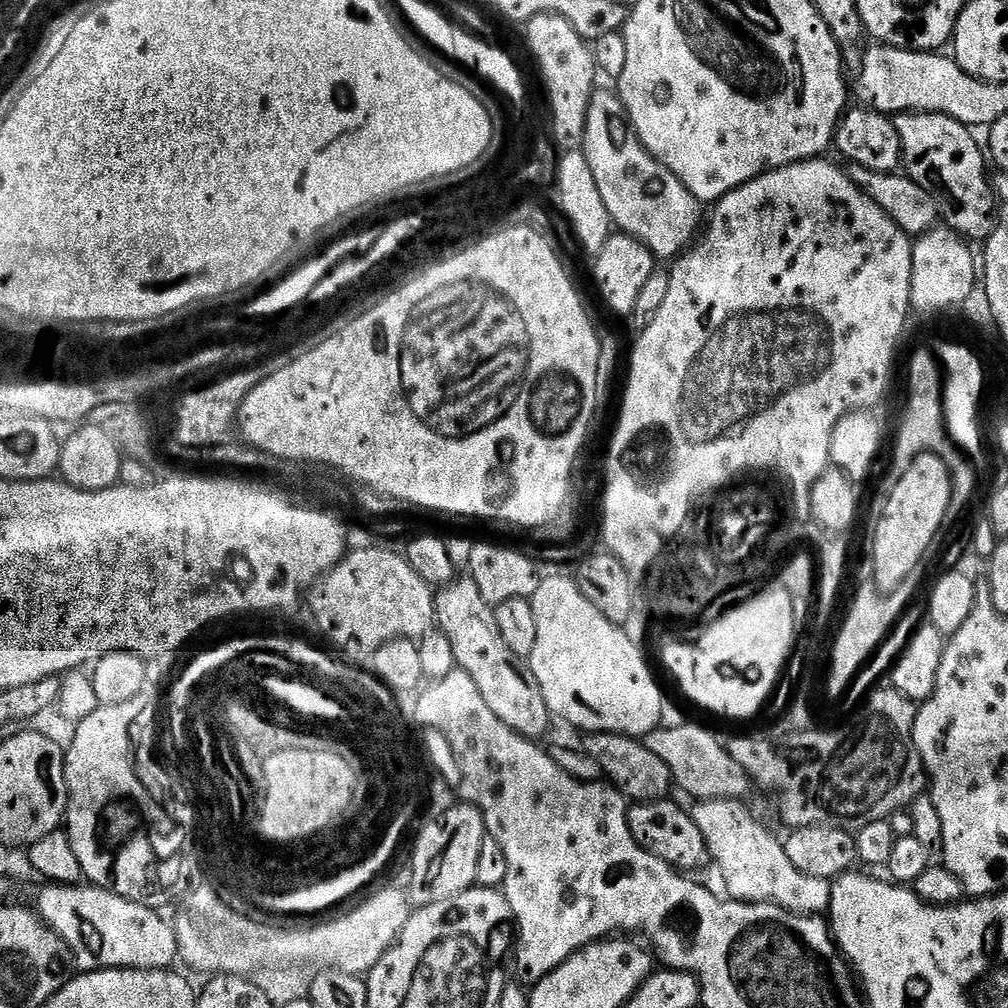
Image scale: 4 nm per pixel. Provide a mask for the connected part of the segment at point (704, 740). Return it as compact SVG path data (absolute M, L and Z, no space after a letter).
M684 724L681 728L655 728L643 737L646 750L651 750L670 766L675 787L681 788L688 796L693 796L693 801L702 800L735 800L744 798L750 789L748 775L730 758L727 747L719 744L704 728L695 728L692 724Z

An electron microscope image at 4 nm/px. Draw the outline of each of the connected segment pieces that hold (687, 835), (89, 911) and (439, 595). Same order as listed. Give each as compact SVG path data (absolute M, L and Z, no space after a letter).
M672 798L633 803L628 810L628 825L638 846L654 854L654 858L662 858L677 872L692 874L695 868L709 867L708 843L702 838L702 830L698 830L698 822L694 822L687 807L675 804Z
M49 883L48 888L44 888L40 892L40 897L37 898L36 904L34 903L35 911L38 913L41 920L48 925L52 931L57 932L57 934L63 938L66 942L66 946L72 952L72 958L75 967L79 969L81 973L85 972L102 972L106 968L133 968L134 970L142 970L143 972L163 972L165 970L171 969L173 967L172 963L177 963L178 953L180 947L176 941L176 930L171 923L167 924L163 920L161 913L155 908L147 908L142 906L138 902L130 902L126 898L122 898L118 894L113 892L107 892L104 888L97 888L95 886L65 886L63 884L53 884Z
M467 574L457 575L455 580L443 585L435 593L436 619L435 627L450 638L450 646L454 649L457 669L470 674L474 686L478 686L478 694L486 701L486 706L501 722L506 722L510 730L536 742L548 732L554 723L554 717L548 711L548 703L542 694L542 686L538 686L538 678L534 678L531 667L525 657L516 656L510 646L506 646L502 634L498 630L498 618L493 605L482 598L474 578Z

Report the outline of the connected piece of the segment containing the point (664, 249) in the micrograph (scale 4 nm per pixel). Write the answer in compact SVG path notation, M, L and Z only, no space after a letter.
M597 90L592 93L582 151L586 162L590 162L590 170L594 170L594 182L598 182L602 202L606 202L606 210L612 223L621 233L641 240L653 256L661 261L679 257L697 239L702 228L701 201L696 200L694 194L690 194L690 190L686 190L686 186L682 186L682 182L678 182L678 178L646 150L638 134L632 129L632 123L628 121L626 106L615 91Z

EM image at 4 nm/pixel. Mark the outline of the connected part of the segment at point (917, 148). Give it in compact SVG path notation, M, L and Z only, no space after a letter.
M906 112L897 115L895 121L902 142L903 171L936 199L939 215L947 227L968 242L987 241L998 223L998 197L990 176L988 180L985 149L981 141L979 144L972 137L973 129L933 112Z

